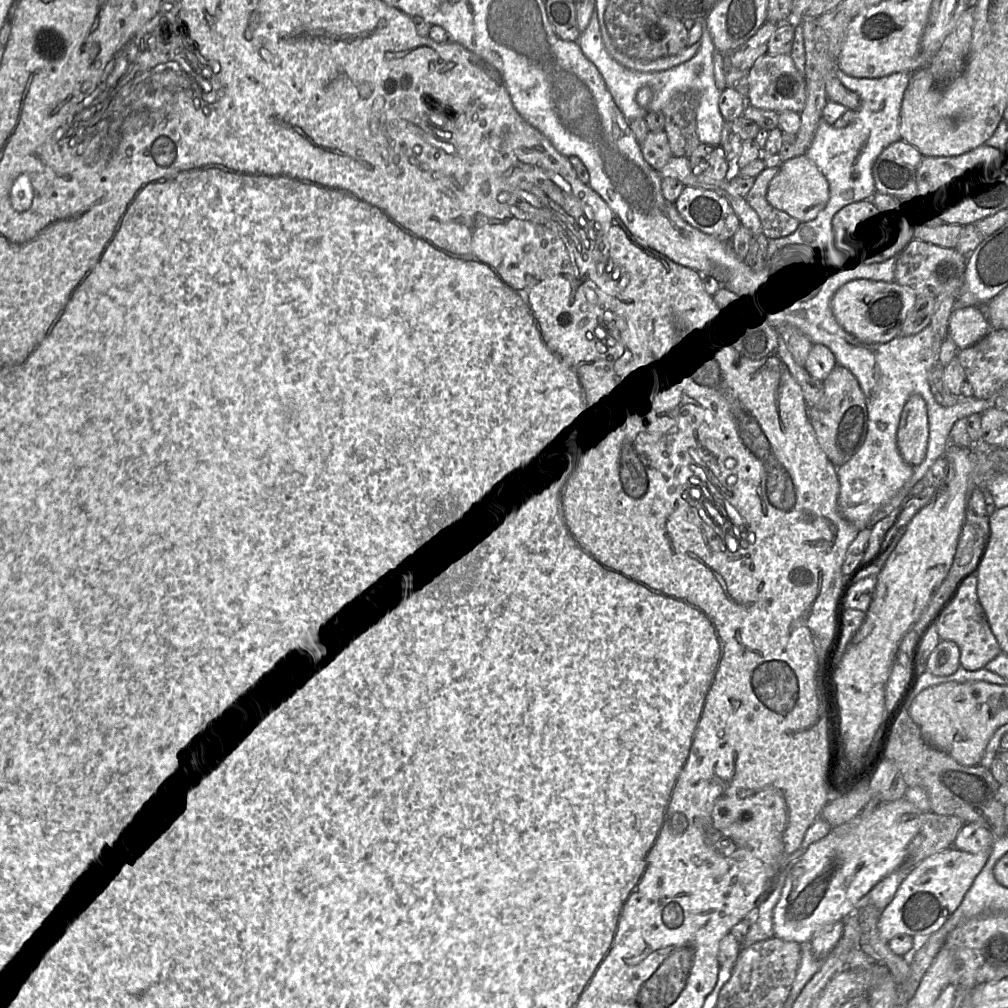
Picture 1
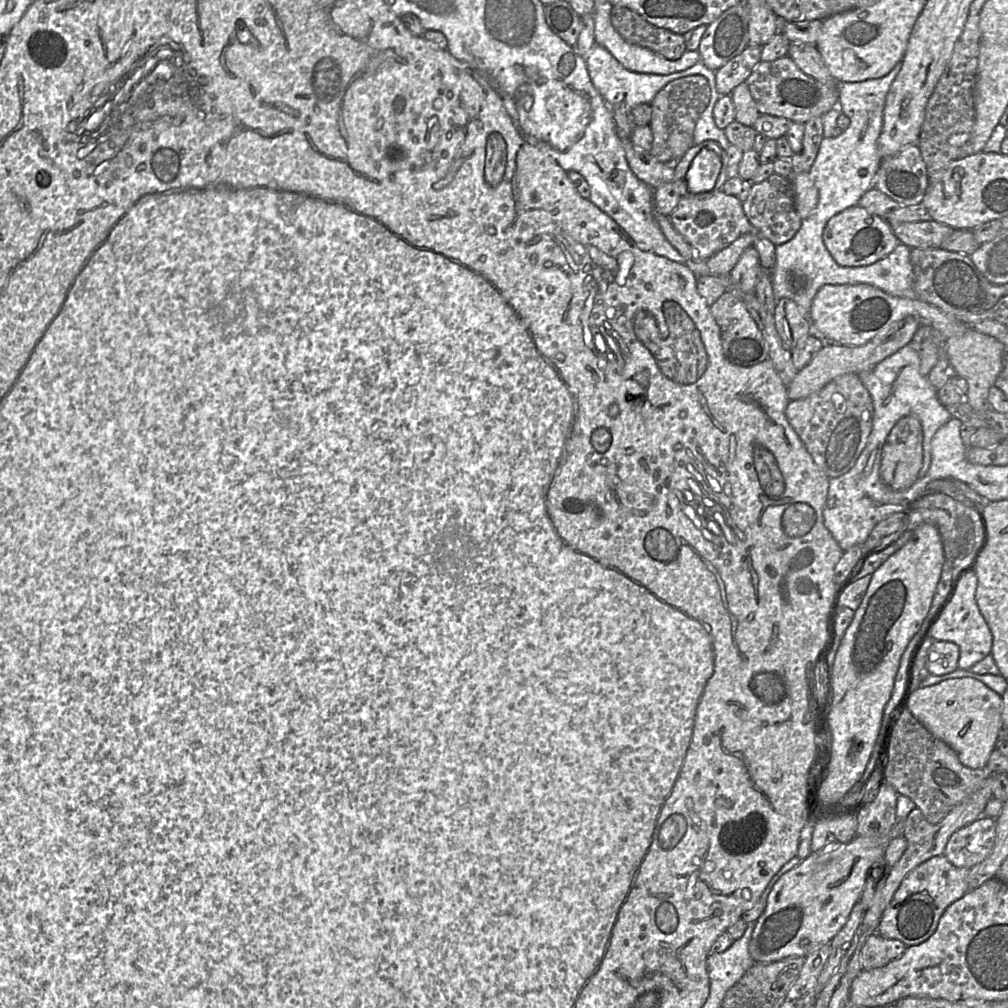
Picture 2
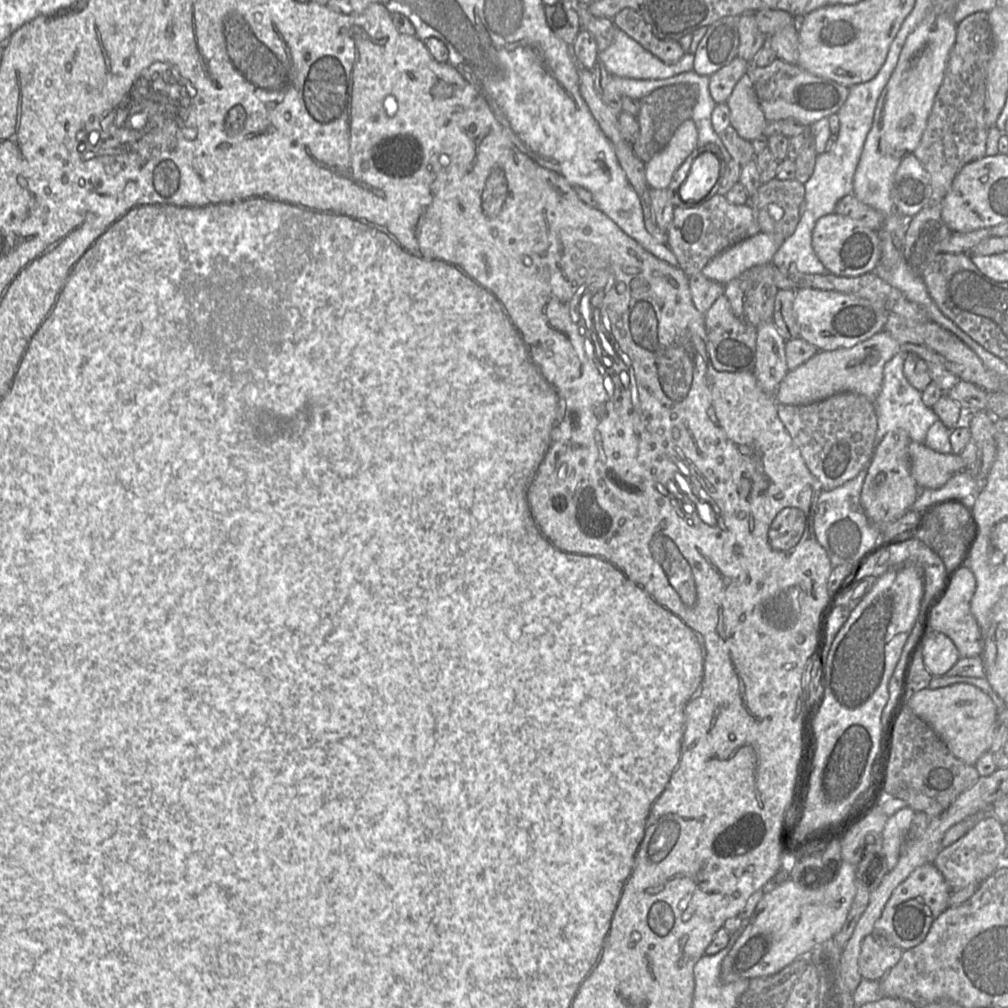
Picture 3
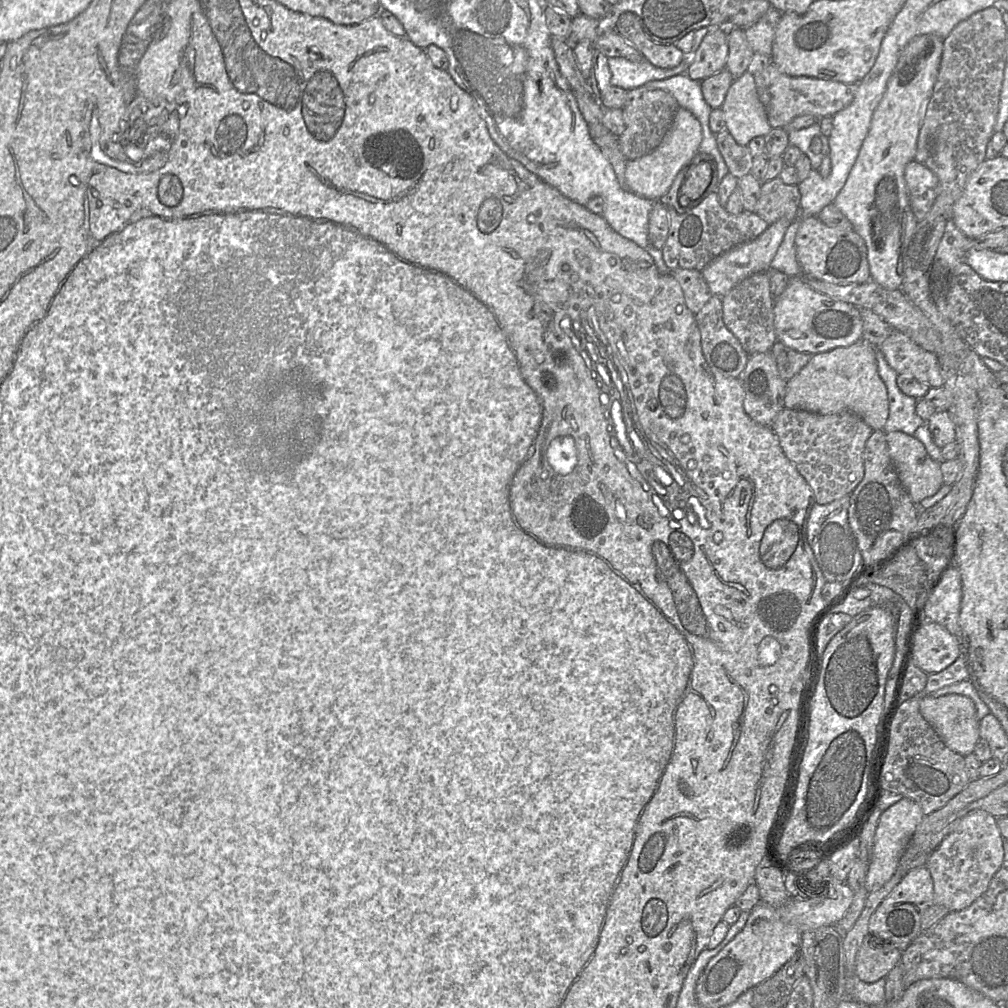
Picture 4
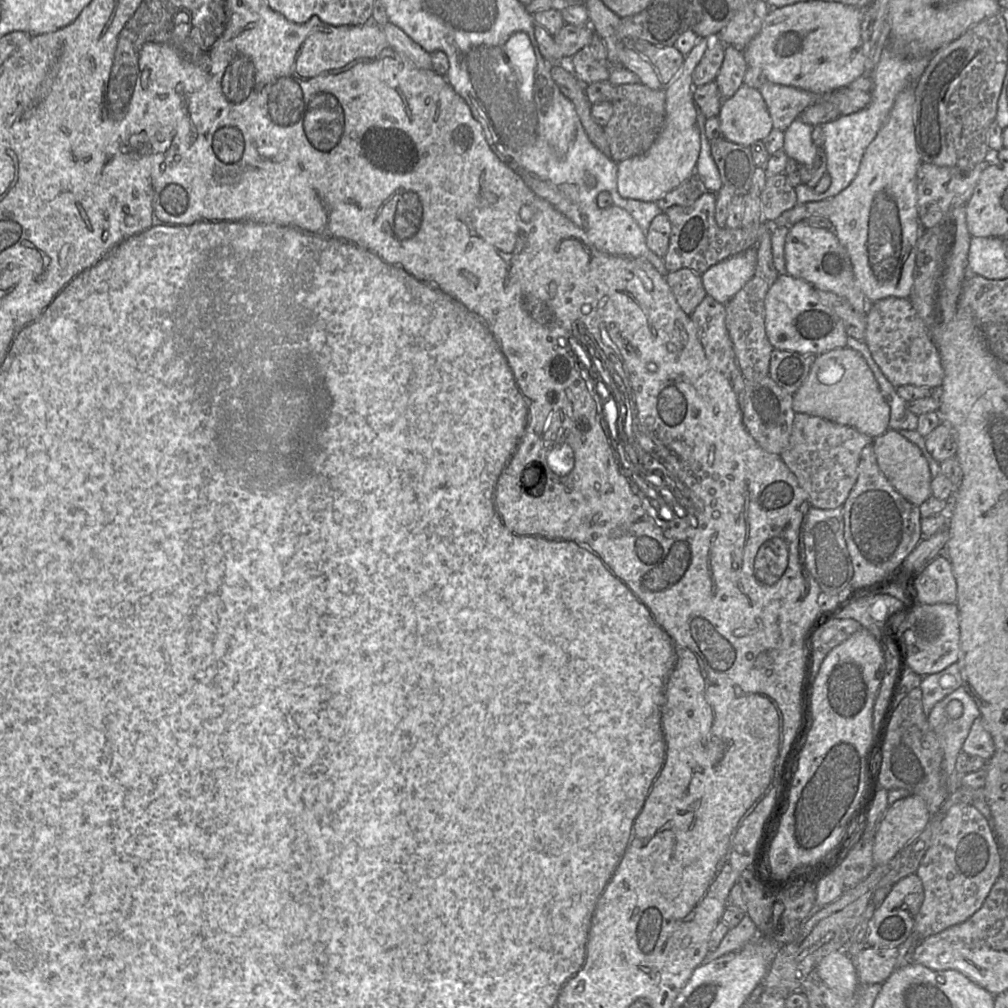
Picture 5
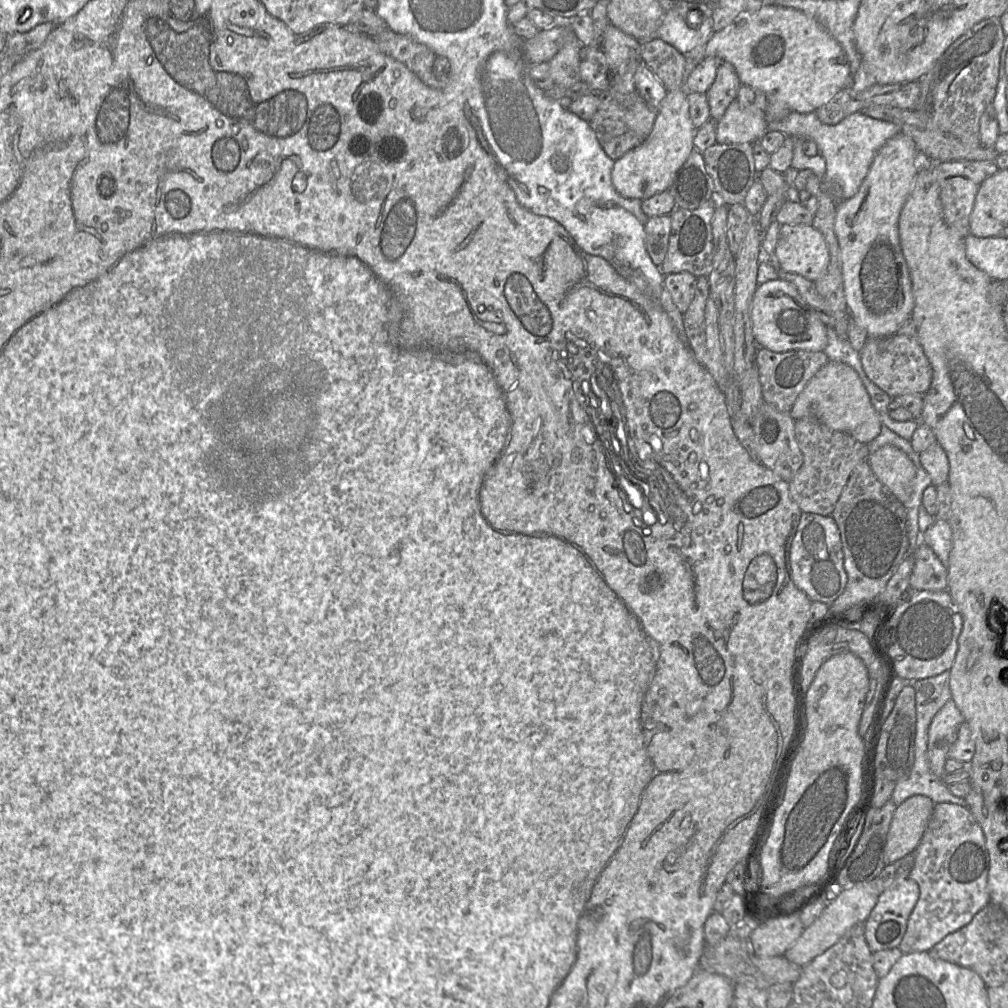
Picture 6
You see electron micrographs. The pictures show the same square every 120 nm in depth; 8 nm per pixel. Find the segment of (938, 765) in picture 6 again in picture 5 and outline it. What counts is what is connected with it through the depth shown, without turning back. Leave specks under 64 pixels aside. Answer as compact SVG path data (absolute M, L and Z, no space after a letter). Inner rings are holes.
M963 686L936 703L928 715L930 727L943 751L941 769L948 794L954 793L961 786L961 775L955 764L971 726L978 717L978 706ZM952 700L959 700L963 705L963 713L957 719L951 719L946 714L946 707Z

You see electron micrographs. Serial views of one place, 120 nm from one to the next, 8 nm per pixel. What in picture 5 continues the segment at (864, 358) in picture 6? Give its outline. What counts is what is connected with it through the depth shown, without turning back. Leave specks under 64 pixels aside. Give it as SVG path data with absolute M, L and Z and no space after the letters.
M887 297L868 305L864 342L882 373L895 387L914 385L938 391L943 381L940 356L908 298Z

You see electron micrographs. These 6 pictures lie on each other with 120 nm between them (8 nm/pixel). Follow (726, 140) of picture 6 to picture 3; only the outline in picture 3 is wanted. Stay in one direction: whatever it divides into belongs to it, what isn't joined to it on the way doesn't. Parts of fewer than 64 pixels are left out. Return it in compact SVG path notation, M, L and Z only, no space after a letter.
M750 72L744 74L726 101L730 110L730 125L748 141L763 134L767 120L759 104Z

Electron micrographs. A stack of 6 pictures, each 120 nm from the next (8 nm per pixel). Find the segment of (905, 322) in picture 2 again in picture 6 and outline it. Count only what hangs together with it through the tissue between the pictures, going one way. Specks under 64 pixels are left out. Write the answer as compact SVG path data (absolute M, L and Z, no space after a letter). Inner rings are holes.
M830 360L809 380L789 413L795 421L815 415L827 427L847 433L862 443L873 440L880 433L882 426L857 372L845 363ZM813 406L816 406L814 413Z

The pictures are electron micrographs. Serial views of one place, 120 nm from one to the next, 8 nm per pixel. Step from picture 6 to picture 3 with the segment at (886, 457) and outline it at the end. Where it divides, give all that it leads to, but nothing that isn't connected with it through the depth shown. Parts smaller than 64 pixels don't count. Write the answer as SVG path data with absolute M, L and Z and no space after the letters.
M910 441L908 458L911 476L921 489L942 487L954 474L967 469L959 454L942 454L925 444Z

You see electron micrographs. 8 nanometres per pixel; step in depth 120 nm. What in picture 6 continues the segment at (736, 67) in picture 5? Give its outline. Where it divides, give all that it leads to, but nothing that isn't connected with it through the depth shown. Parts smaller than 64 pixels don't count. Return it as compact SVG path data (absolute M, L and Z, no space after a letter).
M721 61L716 78L706 92L710 108L710 120L719 121L728 106L737 97L741 86L740 79L733 65Z

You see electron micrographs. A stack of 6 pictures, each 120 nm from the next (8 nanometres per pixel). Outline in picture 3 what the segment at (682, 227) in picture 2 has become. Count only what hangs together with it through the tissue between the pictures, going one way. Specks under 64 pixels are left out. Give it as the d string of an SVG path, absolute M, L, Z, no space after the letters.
M716 193L712 198L696 207L675 207L672 223L667 231L667 246L677 258L678 266L687 276L699 273L705 265L735 244L760 232L756 218L749 204L735 205L727 201L724 195Z

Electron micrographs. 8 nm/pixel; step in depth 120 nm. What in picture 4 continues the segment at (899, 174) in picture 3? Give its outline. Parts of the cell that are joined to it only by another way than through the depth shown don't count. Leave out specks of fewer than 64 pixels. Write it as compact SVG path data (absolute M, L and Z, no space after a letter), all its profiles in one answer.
M915 160L906 165L904 179L911 210L916 221L920 222L934 203L938 179L930 169Z

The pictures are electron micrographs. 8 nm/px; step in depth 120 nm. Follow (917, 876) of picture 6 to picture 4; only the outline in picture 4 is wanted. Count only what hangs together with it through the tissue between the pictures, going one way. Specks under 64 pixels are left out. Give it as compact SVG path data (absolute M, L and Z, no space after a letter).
M976 810L966 815L941 841L925 864L933 880L934 904L945 907L949 912L961 911L972 905L987 890L991 879L1003 866L1002 840L996 817L983 810Z

